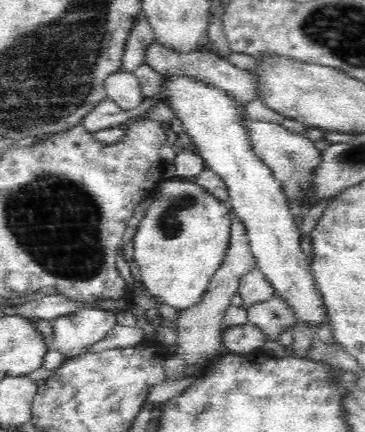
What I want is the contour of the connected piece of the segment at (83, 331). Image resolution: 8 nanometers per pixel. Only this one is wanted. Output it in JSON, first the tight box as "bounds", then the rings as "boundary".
{"bounds":[52,308,117,356],"boundary":[[[85,308],[55,318],[52,329],[55,351],[80,356],[83,350],[103,340],[107,332],[117,326],[116,315],[100,308]]]}

